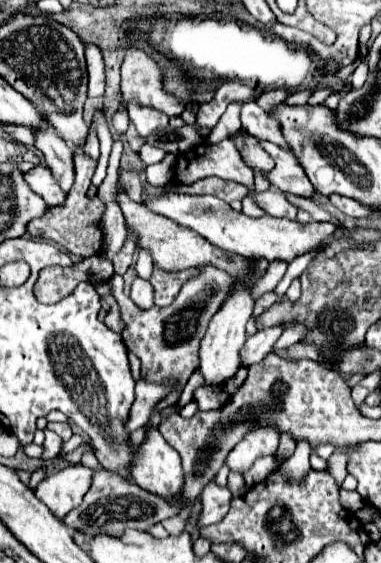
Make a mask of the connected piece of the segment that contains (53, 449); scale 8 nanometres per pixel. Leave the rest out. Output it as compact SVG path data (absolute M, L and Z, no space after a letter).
M46 430L42 460L54 460L54 458L58 458L58 456L60 456L60 450L62 450L62 444L64 444L64 440L62 440L56 432Z

